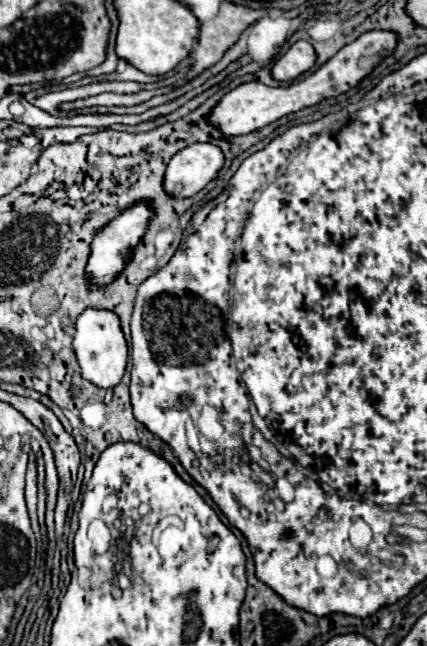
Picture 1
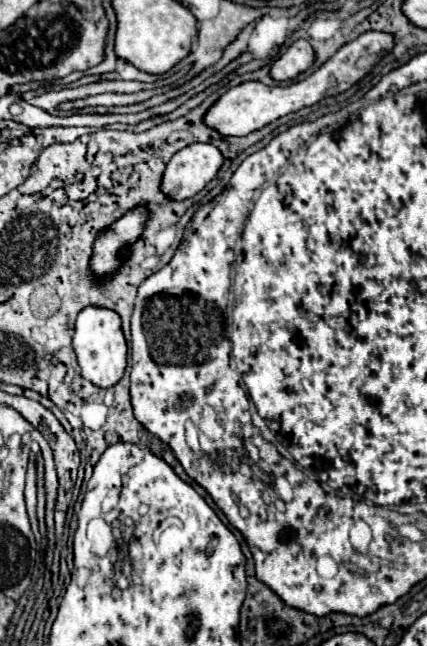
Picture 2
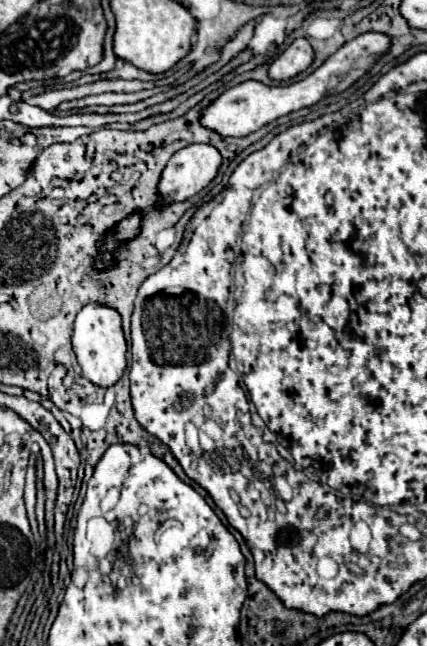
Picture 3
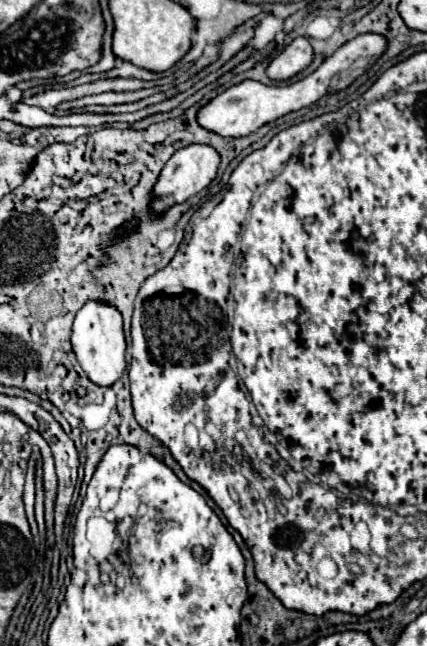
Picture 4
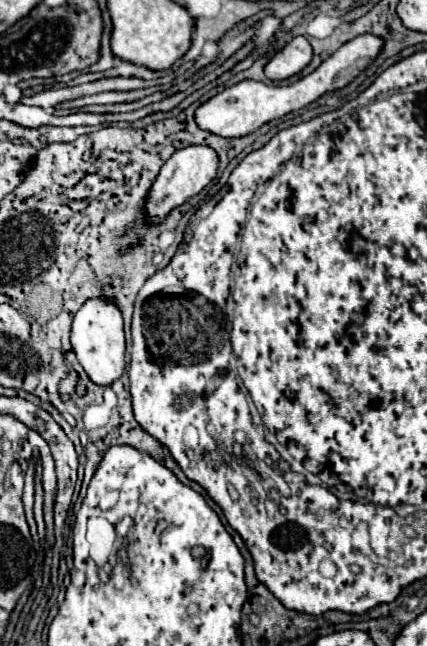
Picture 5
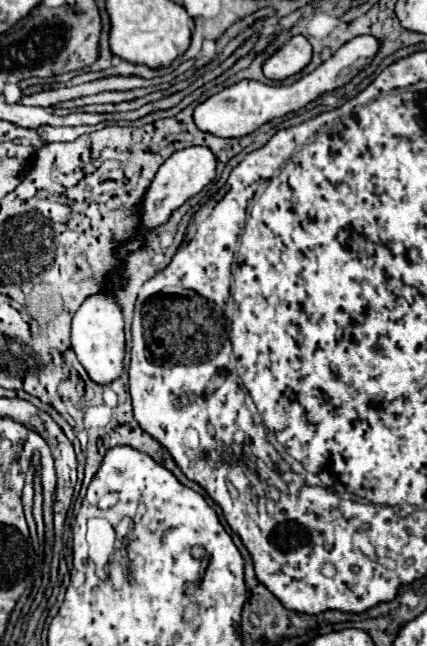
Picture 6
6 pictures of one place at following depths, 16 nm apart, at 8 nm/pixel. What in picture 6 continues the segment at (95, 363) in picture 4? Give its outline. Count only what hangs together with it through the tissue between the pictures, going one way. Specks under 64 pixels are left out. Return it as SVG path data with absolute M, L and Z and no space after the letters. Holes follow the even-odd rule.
M108 274L106 286L98 294L88 296L72 320L72 350L86 368L88 376L98 384L114 382L124 370L124 318L118 300L118 292L124 282L124 276ZM114 276L118 282L114 282Z

